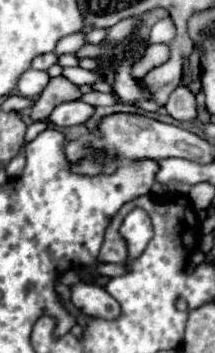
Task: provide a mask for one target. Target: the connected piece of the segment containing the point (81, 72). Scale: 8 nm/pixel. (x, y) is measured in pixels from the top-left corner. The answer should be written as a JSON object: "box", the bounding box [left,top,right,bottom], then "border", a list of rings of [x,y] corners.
{"box":[62,68,104,86],"border":[[[64,68],[64,72],[62,72],[62,76],[66,76],[72,84],[78,84],[78,86],[82,86],[82,84],[94,84],[94,82],[100,82],[100,80],[104,80],[104,74],[100,74],[100,72],[90,72],[90,70],[84,70],[84,68]]]}

